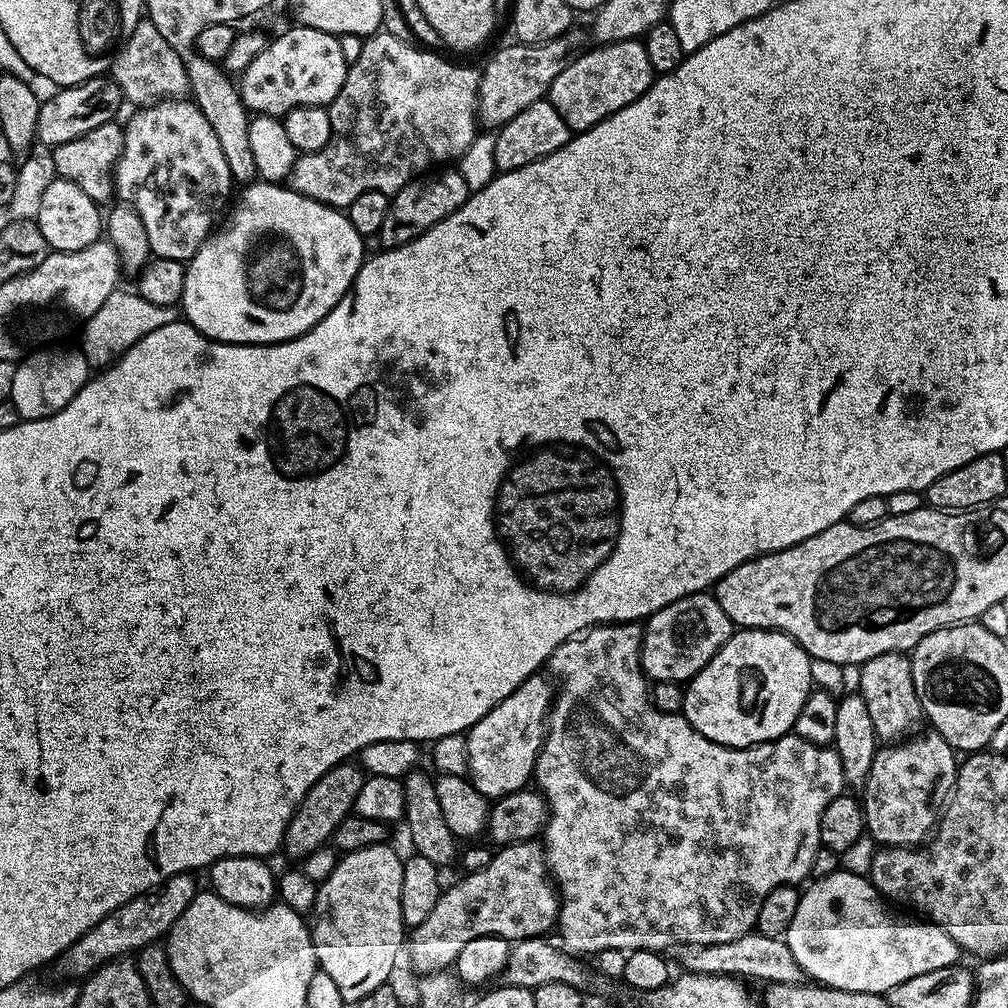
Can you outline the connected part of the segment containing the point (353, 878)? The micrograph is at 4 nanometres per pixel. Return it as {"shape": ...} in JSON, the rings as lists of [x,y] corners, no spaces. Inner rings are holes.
{"shape":[[[387,843],[375,844],[341,855],[336,869],[325,878],[324,884],[322,880],[316,893],[316,907],[310,916],[312,945],[316,947],[316,963],[319,971],[334,978],[338,994],[346,1002],[366,998],[370,990],[378,990],[378,986],[393,979],[392,967],[396,964],[396,956],[398,960],[401,955],[406,939],[406,925],[400,906],[404,860],[394,849],[388,847]]]}

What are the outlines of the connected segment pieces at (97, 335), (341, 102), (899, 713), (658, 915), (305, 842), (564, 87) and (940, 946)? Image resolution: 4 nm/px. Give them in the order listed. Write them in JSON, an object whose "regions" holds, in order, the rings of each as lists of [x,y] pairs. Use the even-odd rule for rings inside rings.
{"regions":[[[[117,290],[98,306],[98,310],[83,321],[84,333],[80,336],[79,351],[93,369],[103,370],[115,364],[125,352],[129,352],[139,340],[146,338],[154,330],[173,323],[173,309],[166,306],[154,306],[154,302],[146,302],[146,298],[137,296],[135,291]]],[[[383,30],[364,40],[362,52],[358,54],[356,60],[351,61],[348,65],[348,73],[342,82],[342,90],[334,97],[331,104],[327,105],[330,126],[332,127],[330,142],[326,142],[326,146],[322,146],[322,150],[317,152],[305,152],[297,155],[296,164],[287,179],[292,191],[314,198],[323,204],[329,204],[331,208],[346,210],[350,206],[350,202],[354,202],[354,198],[358,198],[358,194],[366,194],[366,190],[378,190],[391,198],[396,195],[398,190],[402,190],[410,181],[417,179],[421,174],[427,173],[433,166],[447,165],[444,164],[447,160],[459,161],[460,155],[475,142],[478,135],[476,103],[478,102],[481,69],[479,67],[463,68],[460,64],[451,64],[450,61],[443,60],[442,57],[435,56],[432,52],[423,52],[420,48],[423,47],[412,42],[399,41],[398,38],[392,37]]],[[[887,652],[868,659],[864,664],[859,665],[858,672],[858,694],[866,702],[866,708],[870,714],[870,722],[874,722],[876,739],[880,742],[899,742],[911,737],[917,731],[916,723],[922,720],[923,712],[918,702],[916,691],[913,686],[912,661],[905,653]]],[[[636,622],[593,624],[559,644],[546,665],[547,671],[556,675],[560,689],[555,689],[551,701],[544,739],[536,756],[534,784],[548,802],[548,823],[544,825],[542,847],[544,863],[551,879],[558,885],[558,940],[573,954],[595,954],[602,950],[622,950],[625,954],[638,950],[660,952],[671,950],[680,943],[710,946],[734,942],[751,933],[756,926],[758,910],[762,910],[762,902],[766,902],[766,894],[783,884],[799,885],[799,880],[811,873],[814,854],[821,848],[822,810],[826,810],[826,806],[841,796],[846,788],[844,767],[835,747],[811,744],[789,734],[750,748],[728,748],[698,734],[683,714],[659,712],[652,704],[650,684],[640,668],[641,635],[641,625]]],[[[345,762],[334,766],[302,798],[302,802],[296,807],[296,812],[290,818],[288,829],[284,832],[283,851],[292,856],[308,856],[316,852],[325,843],[331,841],[336,827],[350,815],[356,805],[358,790],[362,790],[366,773],[359,763]]],[[[623,40],[589,47],[569,59],[558,78],[554,78],[547,99],[551,100],[558,114],[562,114],[566,126],[573,133],[585,132],[607,116],[630,106],[630,102],[637,100],[652,85],[653,79],[650,58],[646,58],[643,43],[640,40]]],[[[837,870],[825,880],[817,880],[809,883],[809,888],[803,889],[800,901],[798,902],[798,914],[794,914],[794,922],[790,922],[786,933],[786,941],[790,948],[790,954],[794,954],[794,958],[798,962],[798,966],[803,970],[805,977],[811,978],[815,983],[825,985],[830,988],[841,988],[842,990],[850,990],[851,992],[878,992],[887,994],[894,986],[898,986],[902,982],[906,982],[910,978],[914,978],[918,974],[930,974],[934,970],[942,970],[943,968],[951,968],[957,963],[956,960],[962,956],[962,949],[954,942],[954,938],[950,938],[950,934],[946,934],[946,930],[942,930],[936,924],[927,922],[919,922],[920,924],[907,924],[904,920],[895,920],[894,917],[888,916],[885,901],[872,884],[871,879],[867,875],[859,876],[856,872],[844,872],[845,870]]]]}

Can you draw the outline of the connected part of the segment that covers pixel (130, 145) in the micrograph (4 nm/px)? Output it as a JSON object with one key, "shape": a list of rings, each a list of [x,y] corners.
{"shape":[[[189,99],[160,100],[133,112],[136,113],[128,124],[123,125],[124,145],[116,163],[115,195],[121,196],[124,199],[121,201],[131,206],[142,220],[153,257],[187,262],[212,235],[216,212],[223,213],[229,207],[228,195],[234,189],[234,181],[230,166],[226,166],[226,154],[222,154],[222,146],[218,146],[218,138],[202,110]]]}

